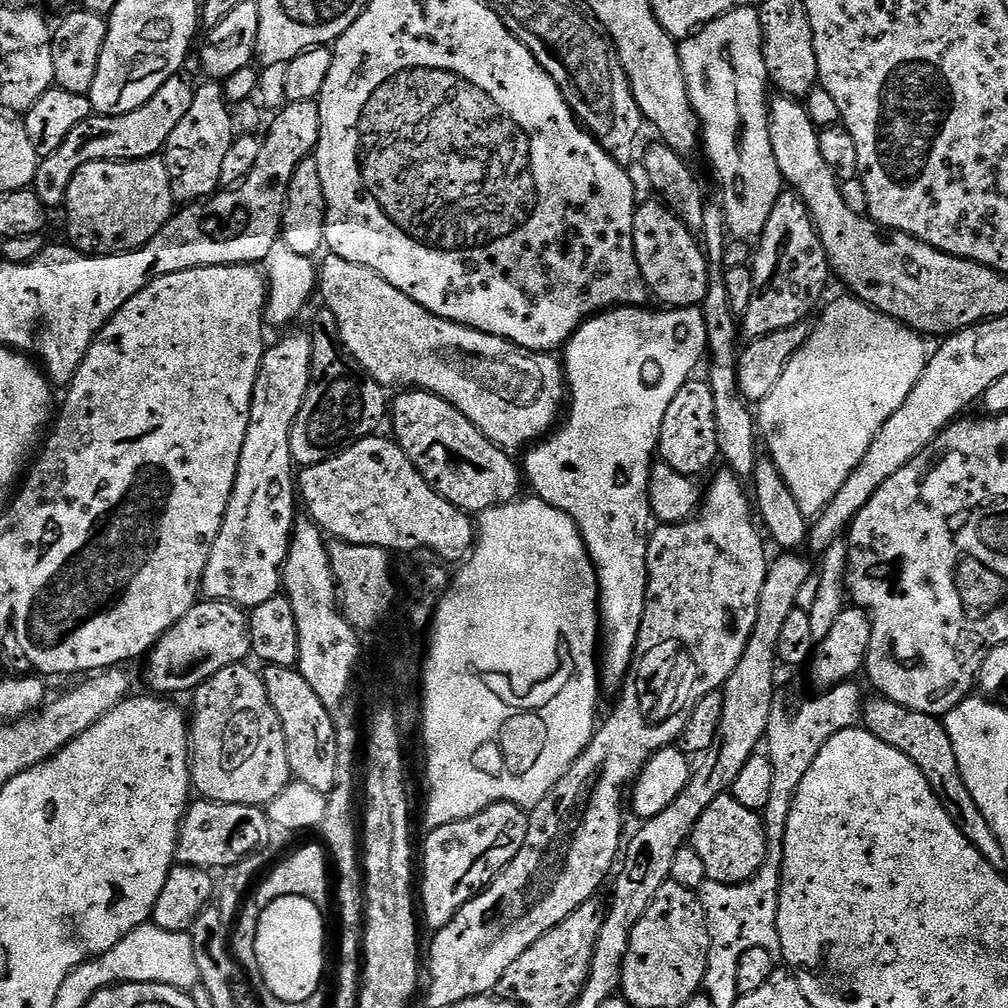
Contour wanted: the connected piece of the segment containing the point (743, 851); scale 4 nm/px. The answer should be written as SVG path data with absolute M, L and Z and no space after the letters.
M725 794L698 818L690 844L702 858L708 879L724 886L739 886L752 879L763 866L768 856L768 830L761 813L742 806L731 794Z

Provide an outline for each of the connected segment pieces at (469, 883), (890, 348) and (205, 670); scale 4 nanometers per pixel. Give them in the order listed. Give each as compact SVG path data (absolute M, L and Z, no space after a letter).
M492 804L470 818L431 829L424 840L424 881L418 884L422 920L432 930L445 928L466 902L483 892L516 857L528 837L529 813L517 804Z
M844 294L841 300L834 301L825 310L824 317L817 322L816 328L814 324L814 327L809 331L808 341L800 347L798 354L794 354L794 358L790 358L790 362L782 374L782 382L778 382L778 386L774 386L774 390L770 390L770 394L766 399L759 401L758 420L762 425L763 439L764 436L768 439L767 455L778 466L782 478L786 478L786 486L790 486L794 498L798 498L804 516L809 518L819 516L820 511L838 494L838 490L842 490L846 478L850 478L852 471L866 458L866 452L870 450L870 446L875 442L877 434L882 430L882 426L886 426L886 422L892 417L894 410L898 410L898 406L902 406L902 402L906 402L910 390L914 390L918 378L922 378L924 368L928 364L930 348L924 345L924 340L925 337L921 333L912 331L908 325L901 324L893 316L886 316L877 308L871 308L864 301L857 300L855 296Z
M204 598L193 604L170 630L160 635L160 641L147 654L144 680L152 687L149 689L156 694L191 694L202 682L218 674L218 670L245 663L252 651L248 617L249 613L239 604L225 600Z

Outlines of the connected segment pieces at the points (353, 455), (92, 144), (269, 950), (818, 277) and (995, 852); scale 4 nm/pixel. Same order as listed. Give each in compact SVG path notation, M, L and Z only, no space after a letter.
M373 434L356 440L350 447L331 456L321 464L310 464L298 476L298 496L307 515L320 531L347 544L369 544L387 548L393 553L416 554L423 550L445 562L460 562L471 553L478 535L469 513L456 508L449 500L436 493L422 478L419 470L402 451L395 439Z
M184 74L171 76L167 82L138 110L130 110L130 114L117 116L90 115L86 122L78 122L66 142L54 150L54 154L43 157L36 165L36 176L30 188L38 194L45 209L59 209L66 198L66 190L70 186L70 178L95 160L148 160L152 156L163 153L166 142L170 142L170 134L182 122L186 110L190 110L190 102L194 102L196 88L184 77Z
M283 896L274 902L270 902L270 906L266 906L260 913L260 921L255 921L254 935L256 937L256 957L258 958L258 966L262 978L266 982L266 986L270 986L270 994L274 994L274 998L282 998L282 1002L306 1002L311 996L317 995L321 991L320 979L324 976L324 915L325 913L306 896Z
M781 192L758 244L760 249L754 252L750 264L756 277L756 296L742 316L742 332L748 338L805 323L809 319L807 316L815 310L816 303L823 298L824 287L830 277L828 255L820 241L816 223L806 202L797 192Z
M869 699L865 703L862 713L863 727L867 728L869 732L873 732L882 742L905 752L924 771L925 778L932 783L932 789L942 797L947 805L950 818L967 834L969 842L991 864L1003 865L1006 854L988 819L984 817L982 810L978 810L978 806L962 778L958 758L954 754L954 746L950 742L950 734L944 728L943 719L915 712L893 700L875 699Z

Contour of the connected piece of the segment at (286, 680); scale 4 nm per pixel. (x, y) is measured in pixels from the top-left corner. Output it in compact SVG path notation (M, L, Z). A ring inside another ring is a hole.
M270 664L263 669L262 675L270 706L274 706L282 722L282 734L286 734L286 758L290 758L290 770L293 777L299 783L311 786L313 790L325 794L331 792L338 778L338 770L342 766L342 760L340 760L342 746L336 741L336 722L333 713L324 705L322 698L314 694L310 682L306 682L306 678L302 678L302 674L295 667L283 668L277 664Z

